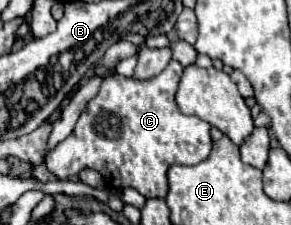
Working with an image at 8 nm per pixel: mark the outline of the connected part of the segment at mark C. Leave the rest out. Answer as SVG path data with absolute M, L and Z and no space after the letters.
M172 60L166 70L150 80L120 74L106 76L98 96L88 102L72 134L46 154L48 170L60 180L66 180L84 168L94 168L110 188L130 186L146 198L164 198L170 166L198 164L212 152L210 124L198 116L182 114L176 104L182 72L184 66Z

